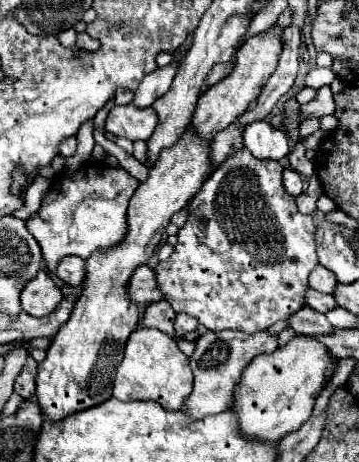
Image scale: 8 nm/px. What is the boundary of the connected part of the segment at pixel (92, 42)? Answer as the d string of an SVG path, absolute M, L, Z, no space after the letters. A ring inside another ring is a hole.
M78 33L78 41L76 47L84 49L84 51L96 51L100 47L100 41L96 41L94 37L90 37L88 33Z

